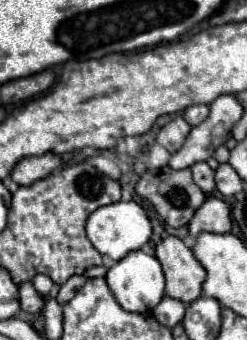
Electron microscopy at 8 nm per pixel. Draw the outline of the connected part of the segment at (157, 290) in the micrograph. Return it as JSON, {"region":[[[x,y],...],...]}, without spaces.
{"region":[[[131,251],[125,259],[117,261],[105,275],[109,289],[113,291],[117,303],[125,309],[125,311],[135,311],[135,313],[149,313],[165,295],[163,287],[165,287],[165,279],[163,279],[163,271],[159,261],[143,251]]]}

